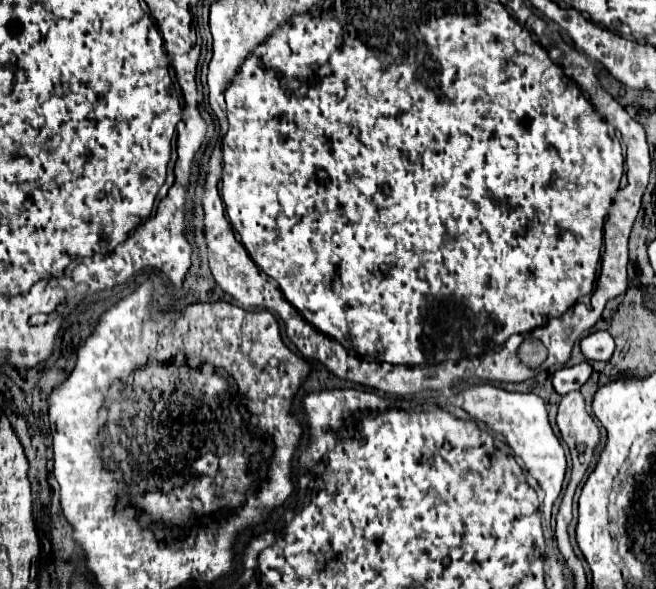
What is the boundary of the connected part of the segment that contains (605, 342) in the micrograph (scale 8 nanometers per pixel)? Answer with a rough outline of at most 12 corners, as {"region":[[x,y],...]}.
{"region":[[599,330],[581,340],[587,360],[609,360],[615,342]]}

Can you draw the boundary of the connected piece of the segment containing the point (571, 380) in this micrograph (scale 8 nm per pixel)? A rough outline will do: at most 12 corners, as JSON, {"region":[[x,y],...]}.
{"region":[[589,362],[561,368],[553,386],[563,396],[579,390],[589,380]]}

